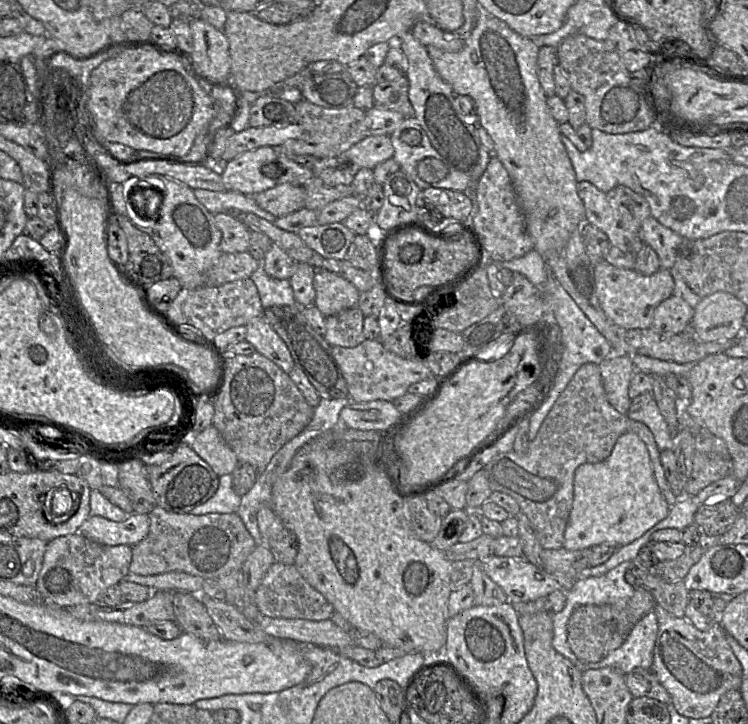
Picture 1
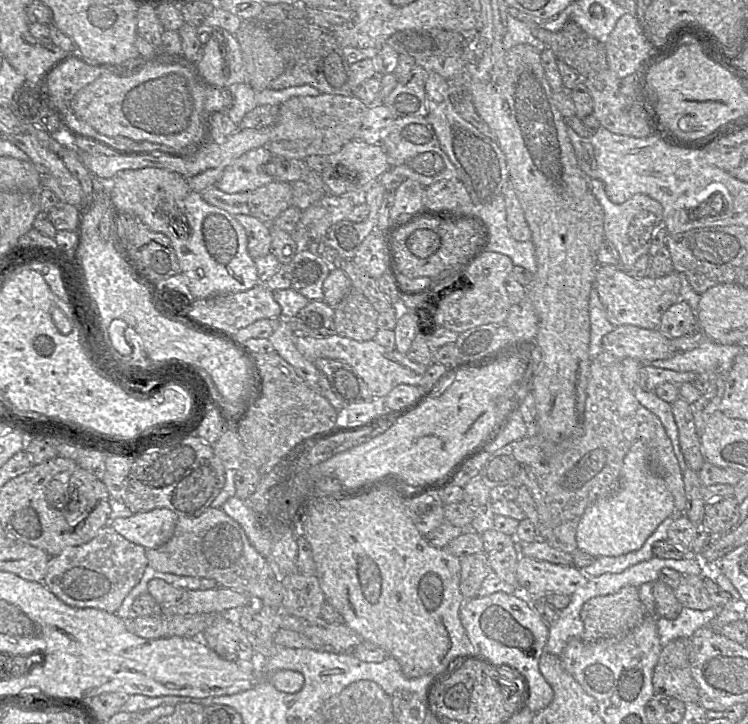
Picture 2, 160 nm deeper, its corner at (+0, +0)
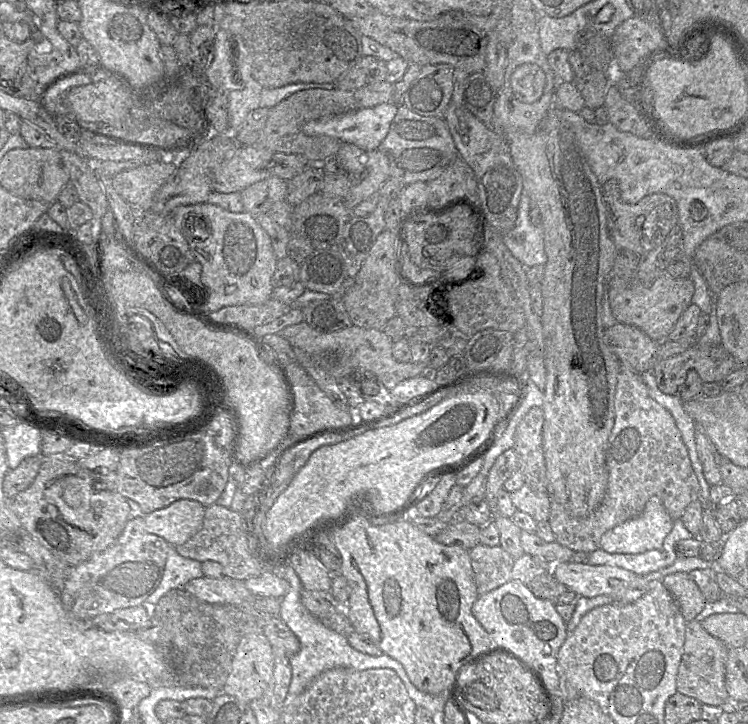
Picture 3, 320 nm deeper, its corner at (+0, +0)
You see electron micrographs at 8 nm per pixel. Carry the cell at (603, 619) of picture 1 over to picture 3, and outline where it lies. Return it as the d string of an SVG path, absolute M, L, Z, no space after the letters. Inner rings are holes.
M677 572L662 580L686 622L694 620L704 609L707 601L689 573Z

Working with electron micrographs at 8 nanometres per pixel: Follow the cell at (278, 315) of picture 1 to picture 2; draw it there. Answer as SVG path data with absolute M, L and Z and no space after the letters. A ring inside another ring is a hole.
M318 358L313 364L326 377L330 389L345 405L374 400L366 383L349 364L329 358Z

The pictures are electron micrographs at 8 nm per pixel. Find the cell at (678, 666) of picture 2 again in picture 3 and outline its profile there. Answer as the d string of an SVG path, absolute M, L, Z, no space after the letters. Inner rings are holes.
M695 619L687 622L683 654L676 679L677 692L705 705L720 706L729 701L730 697L725 684L729 649L721 640L709 634L701 622Z

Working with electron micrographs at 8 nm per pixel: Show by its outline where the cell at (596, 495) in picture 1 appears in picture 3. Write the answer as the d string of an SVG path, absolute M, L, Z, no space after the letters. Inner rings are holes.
M651 497L641 514L605 532L599 548L611 554L640 554L660 548L673 527L659 497Z

